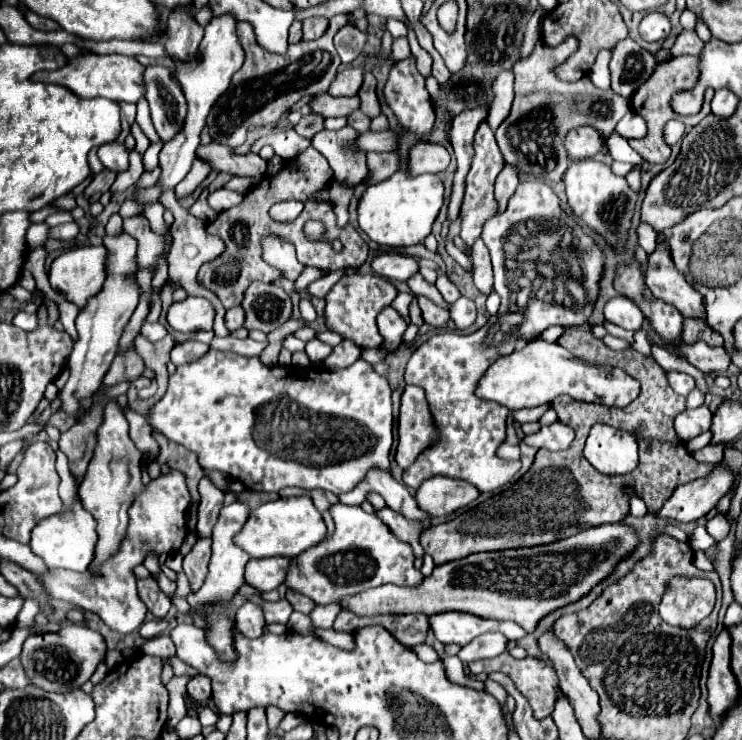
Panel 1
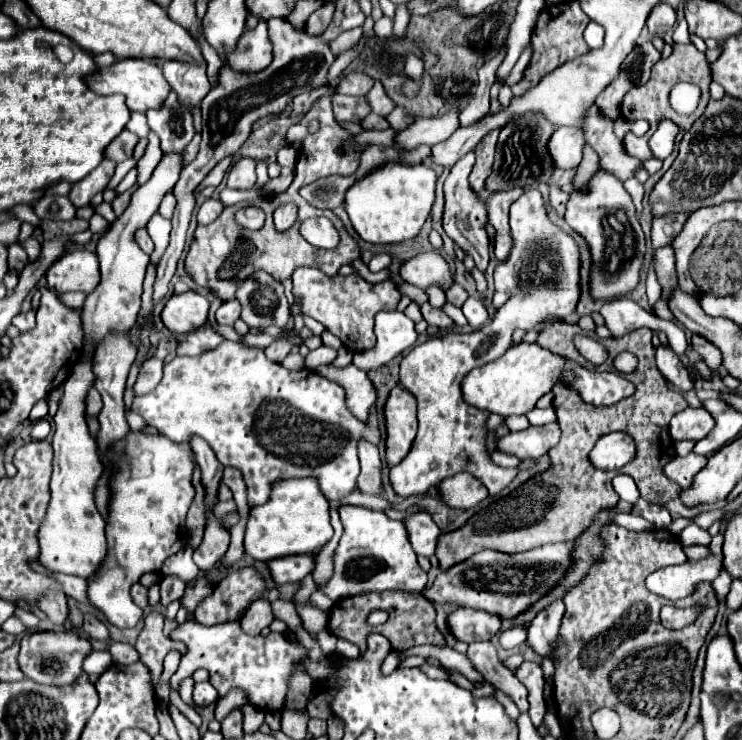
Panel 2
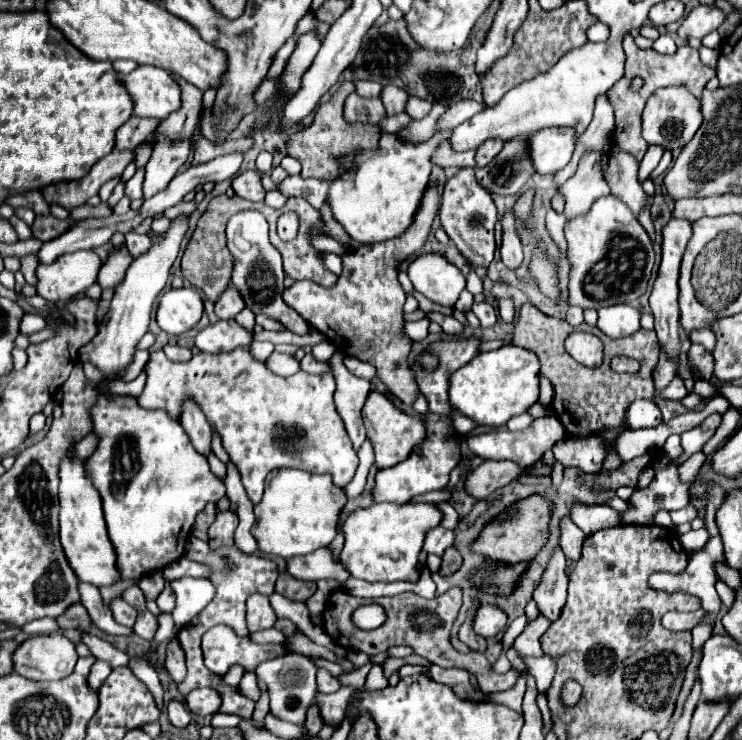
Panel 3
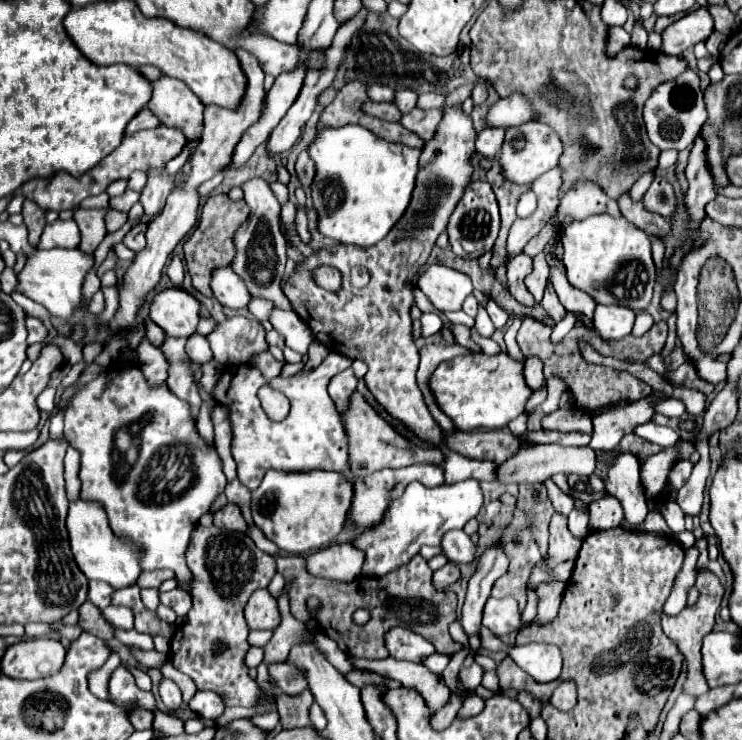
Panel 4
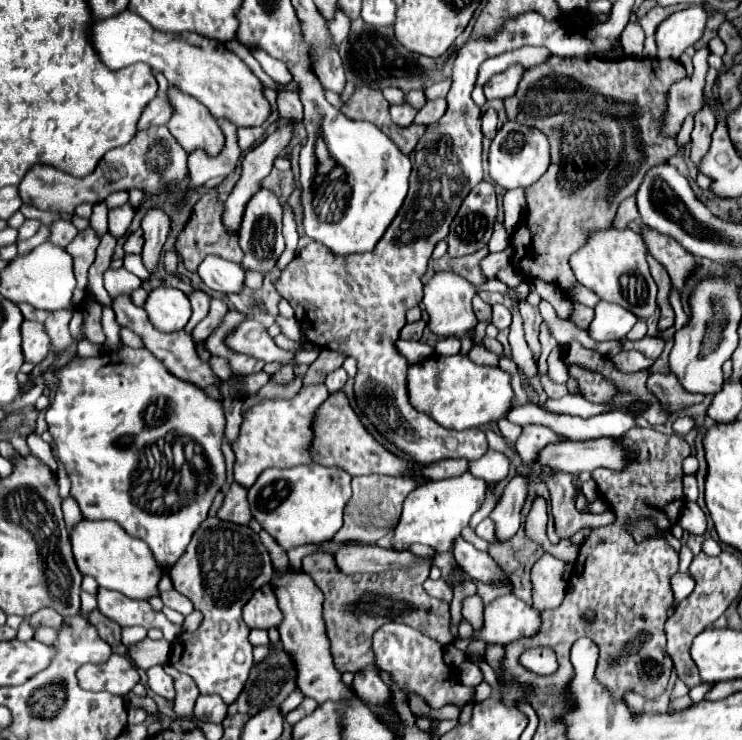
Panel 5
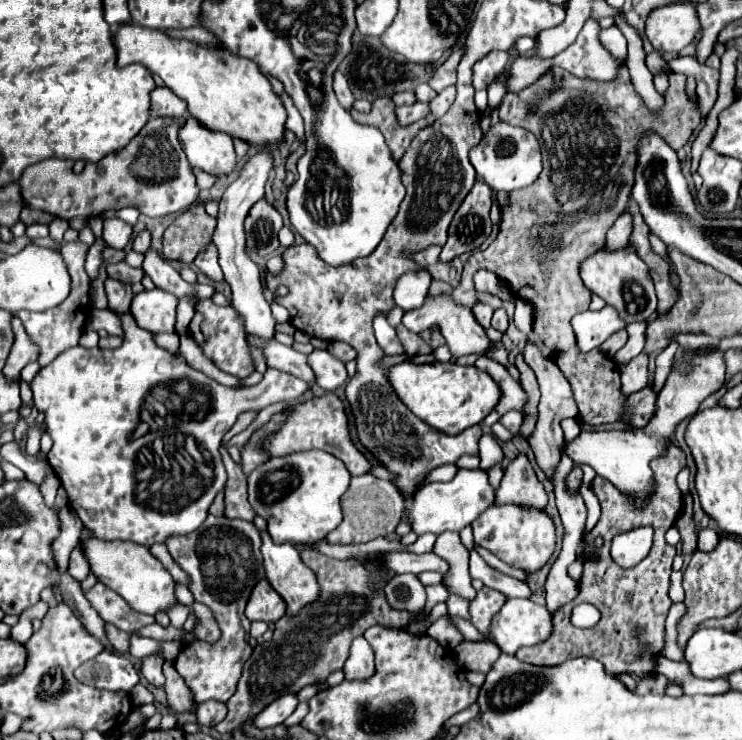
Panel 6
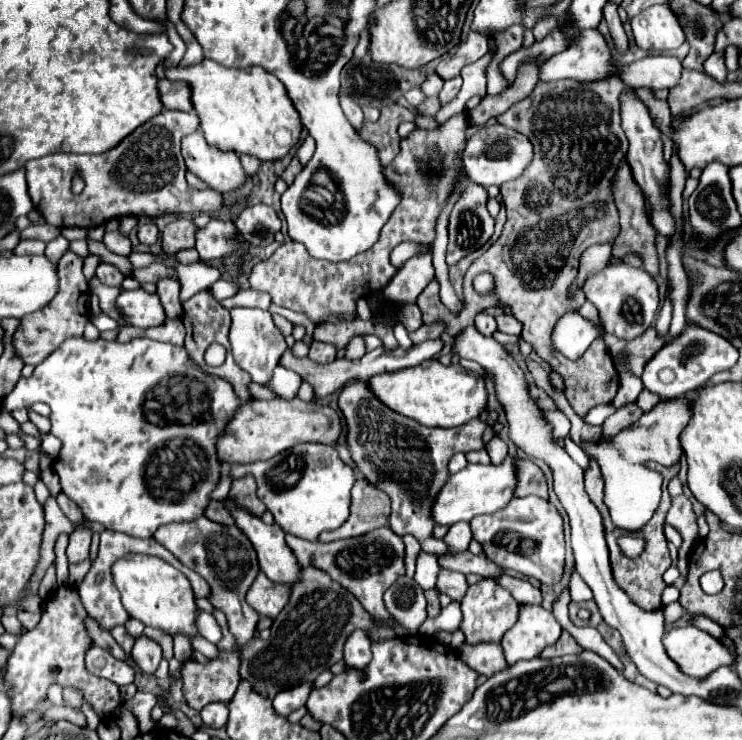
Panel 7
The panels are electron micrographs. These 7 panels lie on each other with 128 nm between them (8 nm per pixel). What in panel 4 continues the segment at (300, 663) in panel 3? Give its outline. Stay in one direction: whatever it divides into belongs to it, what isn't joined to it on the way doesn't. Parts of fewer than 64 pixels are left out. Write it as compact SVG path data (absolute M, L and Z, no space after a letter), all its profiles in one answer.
M272 664L270 666L270 676L276 680L276 686L286 692L286 694L298 694L306 690L306 680L296 672L296 668L288 668L288 664Z

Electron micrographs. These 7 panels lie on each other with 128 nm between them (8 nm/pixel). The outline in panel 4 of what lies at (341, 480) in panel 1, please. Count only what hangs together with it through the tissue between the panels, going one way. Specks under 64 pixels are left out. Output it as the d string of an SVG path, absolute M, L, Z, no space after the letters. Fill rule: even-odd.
M142 338L138 348L136 348L138 360L140 360L140 370L144 370L144 376L148 382L152 384L160 384L166 380L166 370L168 370L168 362L164 358L164 354L152 346L152 342L148 338ZM330 352L324 362L310 370L300 372L290 378L274 378L266 380L256 368L248 366L230 366L224 370L218 380L214 398L218 404L230 410L232 422L232 456L238 464L238 480L254 490L260 486L268 468L278 470L336 470L348 478L352 478L348 468L348 450L344 440L344 430L340 424L340 414L334 406L334 400L328 396L326 386L330 378L346 368L350 368L352 360ZM262 386L270 386L272 390L282 392L290 400L290 412L282 422L270 420L260 408L258 390Z

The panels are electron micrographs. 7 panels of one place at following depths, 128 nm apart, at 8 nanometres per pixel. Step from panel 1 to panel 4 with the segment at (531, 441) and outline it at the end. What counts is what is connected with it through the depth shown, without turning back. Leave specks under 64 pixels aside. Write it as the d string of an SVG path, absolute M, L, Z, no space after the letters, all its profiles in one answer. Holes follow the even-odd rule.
M462 104L456 106L446 106L444 108L444 116L442 122L438 124L438 130L434 132L434 136L424 144L422 154L420 154L420 170L416 176L416 186L412 192L412 200L404 212L404 216L396 222L396 226L392 228L392 232L388 232L388 236L384 240L380 240L380 244L374 244L372 248L356 248L356 246L344 246L344 244L336 244L336 246L326 246L320 250L314 250L312 256L306 256L302 260L300 266L294 268L294 272L286 278L282 290L288 296L288 300L292 302L292 310L308 324L312 338L322 342L324 346L328 346L330 350L346 356L346 358L356 358L366 362L368 372L364 376L366 388L370 390L370 394L374 396L374 400L392 416L396 418L400 424L404 424L412 434L416 434L422 442L440 448L442 444L446 444L450 450L468 456L468 458L476 458L476 460L494 460L494 462L504 462L510 456L514 456L518 452L518 438L512 436L510 432L504 430L474 430L474 432L452 432L450 436L444 436L442 428L438 426L438 422L432 418L424 396L416 384L416 370L418 370L418 348L412 340L412 320L410 320L410 308L414 304L414 284L412 280L416 278L416 274L420 272L420 266L426 264L436 238L446 230L446 224L452 216L452 210L456 208L456 204L460 202L466 186L472 182L472 174L474 174L474 164L472 164L472 156L476 154L476 130L472 124L472 116L464 114ZM360 264L370 272L370 282L364 288L356 288L350 282L350 270ZM320 266L332 266L336 270L340 270L342 274L342 286L336 292L324 290L314 282L314 270Z

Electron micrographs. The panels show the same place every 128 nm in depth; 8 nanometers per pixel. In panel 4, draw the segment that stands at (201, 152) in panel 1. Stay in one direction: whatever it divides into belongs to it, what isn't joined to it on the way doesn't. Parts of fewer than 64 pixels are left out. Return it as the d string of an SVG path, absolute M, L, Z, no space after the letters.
M250 180L242 184L244 200L250 208L248 220L236 230L234 244L236 244L236 258L232 260L232 268L240 274L248 286L252 296L262 296L272 300L278 308L290 310L290 300L282 292L282 276L286 264L286 238L280 230L280 204L266 180Z

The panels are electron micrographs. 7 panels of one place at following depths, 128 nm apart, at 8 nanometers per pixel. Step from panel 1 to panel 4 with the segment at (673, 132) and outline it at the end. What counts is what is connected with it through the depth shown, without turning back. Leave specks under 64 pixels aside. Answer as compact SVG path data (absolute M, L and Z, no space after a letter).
M652 172L648 174L648 176L642 176L634 186L632 186L632 190L628 192L628 196L630 196L630 200L632 202L638 202L638 200L642 200L642 196L644 196L644 192L648 190L648 186L650 186L650 182L652 182Z

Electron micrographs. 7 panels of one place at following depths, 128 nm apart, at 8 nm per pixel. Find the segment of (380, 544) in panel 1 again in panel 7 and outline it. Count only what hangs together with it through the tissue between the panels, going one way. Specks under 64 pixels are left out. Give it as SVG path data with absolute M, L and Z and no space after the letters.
M506 456L506 460L498 466L488 464L468 464L464 470L458 474L452 474L448 478L448 484L440 490L440 496L436 498L436 504L432 508L432 516L438 524L456 524L460 520L472 520L474 516L480 514L494 514L514 498L516 490L516 456Z

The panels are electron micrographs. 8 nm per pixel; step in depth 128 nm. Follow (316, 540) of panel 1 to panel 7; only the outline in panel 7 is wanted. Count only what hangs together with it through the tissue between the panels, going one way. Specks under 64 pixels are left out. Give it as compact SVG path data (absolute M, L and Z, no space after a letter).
M296 444L278 456L252 462L244 466L232 466L230 478L252 474L258 484L258 498L274 514L276 524L298 538L316 540L322 530L340 528L350 516L350 490L356 482L356 472L340 460L338 452L326 444Z

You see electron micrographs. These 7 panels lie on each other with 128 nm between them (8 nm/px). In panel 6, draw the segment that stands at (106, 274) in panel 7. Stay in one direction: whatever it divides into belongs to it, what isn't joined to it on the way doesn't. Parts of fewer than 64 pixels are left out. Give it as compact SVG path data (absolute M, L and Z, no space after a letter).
M108 276L104 280L104 288L106 288L106 296L108 296L110 308L116 310L116 312L128 312L128 302L134 296L132 290L130 290L130 286Z

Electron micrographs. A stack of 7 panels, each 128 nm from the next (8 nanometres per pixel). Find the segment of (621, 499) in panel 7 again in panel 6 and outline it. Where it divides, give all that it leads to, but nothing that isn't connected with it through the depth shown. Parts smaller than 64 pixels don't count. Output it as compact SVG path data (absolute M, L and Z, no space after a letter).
M718 350L716 356L706 356L704 360L700 360L696 372L692 372L688 380L680 380L680 376L668 376L664 388L658 394L654 416L646 426L634 430L580 432L570 444L566 444L564 452L574 460L574 464L590 464L598 476L612 480L612 484L620 492L632 497L637 507L641 507L654 485L650 462L654 458L666 456L676 426L692 418L698 412L700 402L706 396L714 394L722 384L724 384L724 360L722 360L722 352Z

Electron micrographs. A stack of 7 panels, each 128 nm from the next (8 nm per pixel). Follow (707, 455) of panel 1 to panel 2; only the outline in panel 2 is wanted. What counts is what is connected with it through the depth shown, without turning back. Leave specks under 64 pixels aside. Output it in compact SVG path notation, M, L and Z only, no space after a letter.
M690 452L684 458L674 458L670 464L664 466L664 474L672 476L672 482L676 482L680 486L680 490L686 490L690 480L694 480L694 476L706 466L706 456L698 456L694 452Z

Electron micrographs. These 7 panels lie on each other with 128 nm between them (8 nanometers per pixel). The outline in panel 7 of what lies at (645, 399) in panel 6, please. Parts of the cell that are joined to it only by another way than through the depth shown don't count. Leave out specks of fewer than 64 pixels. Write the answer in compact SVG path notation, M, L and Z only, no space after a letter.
M628 404L628 406L624 406L624 408L618 408L616 414L612 414L612 416L602 424L602 436L600 436L600 440L606 442L606 440L614 438L616 432L624 430L624 428L630 426L632 422L636 422L640 416L642 416L642 410L640 410L636 404Z

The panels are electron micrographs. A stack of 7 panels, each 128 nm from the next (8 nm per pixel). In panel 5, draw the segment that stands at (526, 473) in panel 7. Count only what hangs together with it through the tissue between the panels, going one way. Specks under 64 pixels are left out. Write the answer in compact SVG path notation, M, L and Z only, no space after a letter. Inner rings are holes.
M518 308L512 310L512 324L510 324L510 346L512 346L512 360L518 364L518 368L524 372L526 378L534 378L538 374L538 366L532 360L532 352L524 340L524 330L522 330L522 318L518 314ZM538 424L524 426L520 438L516 440L516 452L518 452L520 460L522 460L522 464L528 466L528 464L536 462L536 456L540 454L540 450L542 450L546 444L554 442L556 438L558 438L556 432L552 432L552 430L546 428L546 426L538 426ZM514 474L510 482L506 484L496 508L492 510L490 518L496 524L496 534L500 540L510 540L520 524L522 524L522 508L528 500L528 488L526 488L526 478L522 474Z

